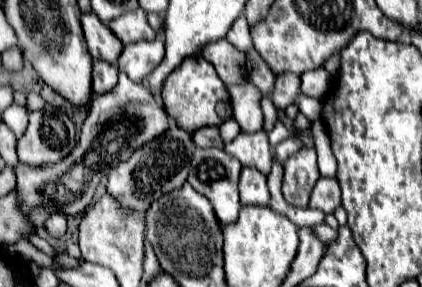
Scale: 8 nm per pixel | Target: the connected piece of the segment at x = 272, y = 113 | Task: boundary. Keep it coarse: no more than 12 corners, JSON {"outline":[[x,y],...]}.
{"outline":[[269,100],[261,102],[263,130],[271,132],[279,120],[277,108]]}

